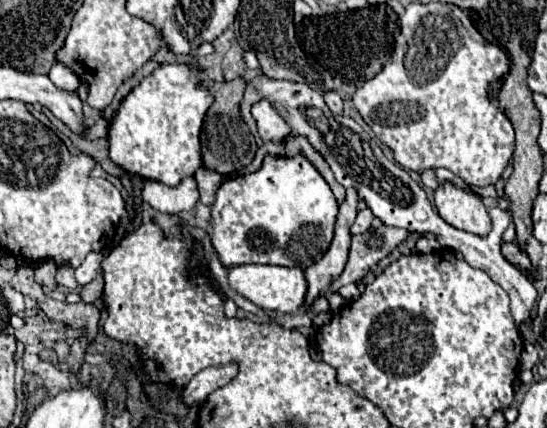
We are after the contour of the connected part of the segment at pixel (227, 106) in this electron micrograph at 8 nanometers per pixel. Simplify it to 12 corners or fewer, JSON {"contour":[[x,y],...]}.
{"contour":[[243,80],[203,82],[213,104],[201,126],[203,166],[231,174],[257,142],[241,118]]}

